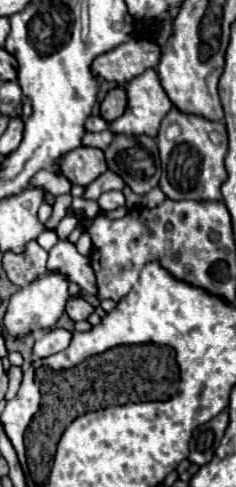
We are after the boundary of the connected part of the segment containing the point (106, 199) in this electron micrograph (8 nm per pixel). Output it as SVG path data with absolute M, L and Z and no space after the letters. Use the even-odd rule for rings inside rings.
M110 190L110 192L104 192L100 198L98 198L98 206L102 212L110 212L110 210L116 210L120 206L124 206L124 194L120 190Z

